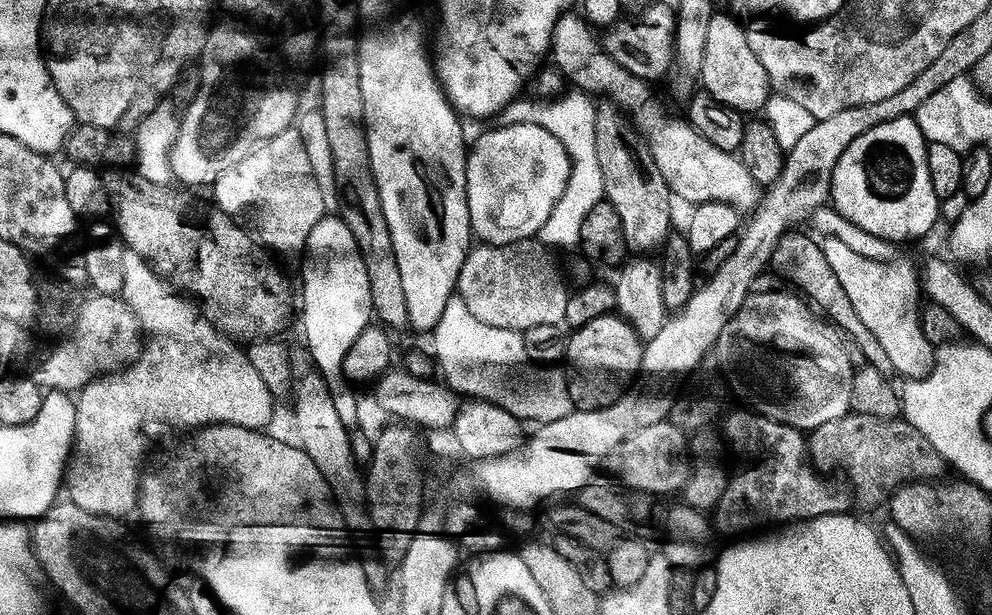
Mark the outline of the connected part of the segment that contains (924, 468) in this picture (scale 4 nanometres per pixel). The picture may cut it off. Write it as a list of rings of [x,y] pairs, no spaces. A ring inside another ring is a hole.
[[[849,411],[847,416],[811,429],[807,442],[811,459],[817,465],[837,464],[845,472],[855,499],[864,504],[883,505],[903,484],[935,481],[946,469],[938,450],[903,418],[887,420]]]

